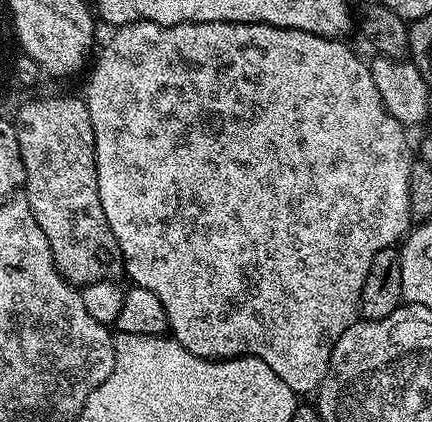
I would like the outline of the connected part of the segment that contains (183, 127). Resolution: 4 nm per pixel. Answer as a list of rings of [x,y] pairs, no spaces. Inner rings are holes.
[[[141,20],[121,25],[115,32],[118,33],[103,46],[102,53],[99,54],[98,61],[95,62],[94,69],[90,72],[90,81],[86,84],[84,99],[88,106],[94,135],[94,161],[100,190],[100,206],[104,206],[104,218],[108,218],[108,226],[118,243],[125,275],[130,275],[134,279],[131,281],[137,287],[152,290],[152,294],[156,294],[156,298],[160,298],[160,306],[164,306],[164,314],[168,314],[169,335],[178,340],[180,346],[184,346],[192,354],[207,358],[255,356],[257,360],[268,362],[268,366],[272,366],[272,370],[276,370],[276,374],[280,374],[280,378],[284,378],[285,384],[294,393],[317,393],[330,369],[330,355],[334,349],[334,343],[340,338],[340,334],[344,334],[344,330],[348,330],[350,324],[359,319],[362,287],[364,278],[368,274],[368,266],[372,266],[372,258],[376,258],[376,254],[380,254],[380,250],[395,247],[407,235],[408,229],[411,227],[408,178],[410,177],[412,157],[410,157],[409,150],[406,149],[407,129],[403,128],[400,122],[396,122],[396,118],[392,118],[392,114],[388,114],[388,110],[380,98],[380,90],[376,90],[376,82],[372,82],[369,63],[365,59],[362,61],[348,45],[342,44],[346,42],[338,38],[317,36],[304,30],[277,28],[271,24],[225,24],[224,22],[157,24]]]

